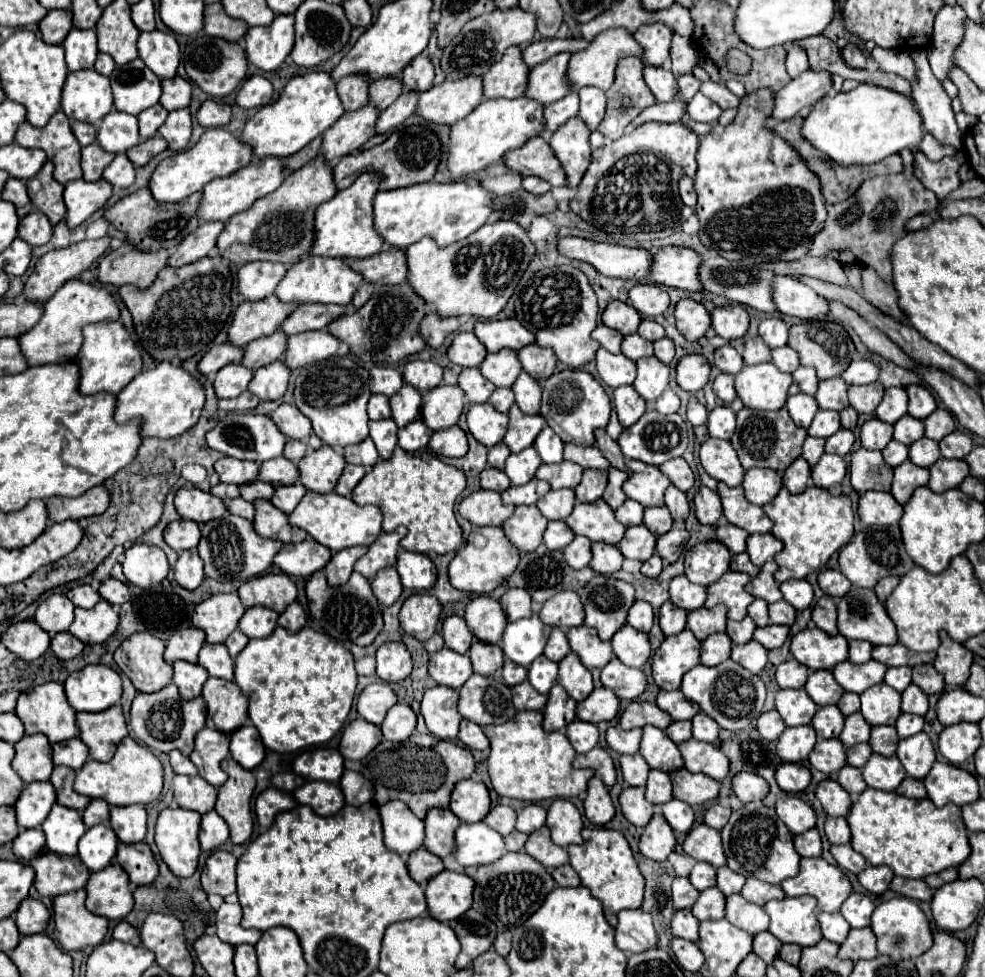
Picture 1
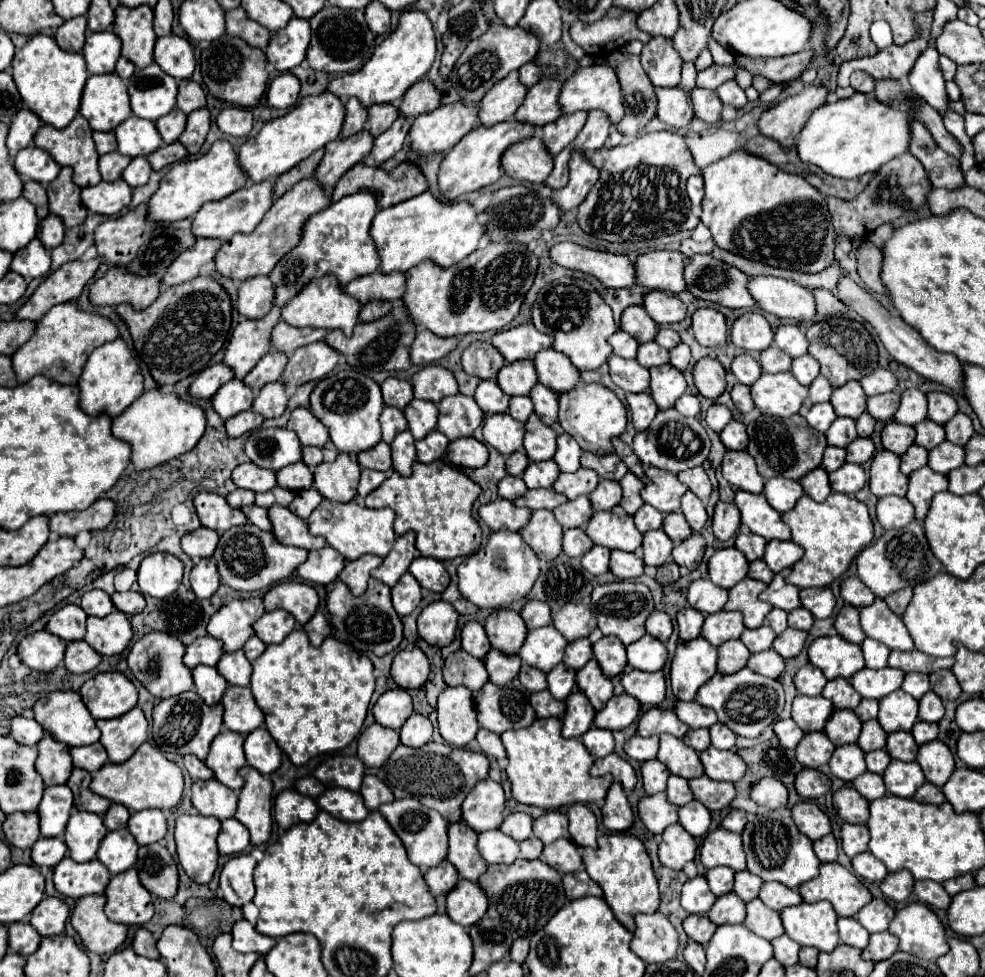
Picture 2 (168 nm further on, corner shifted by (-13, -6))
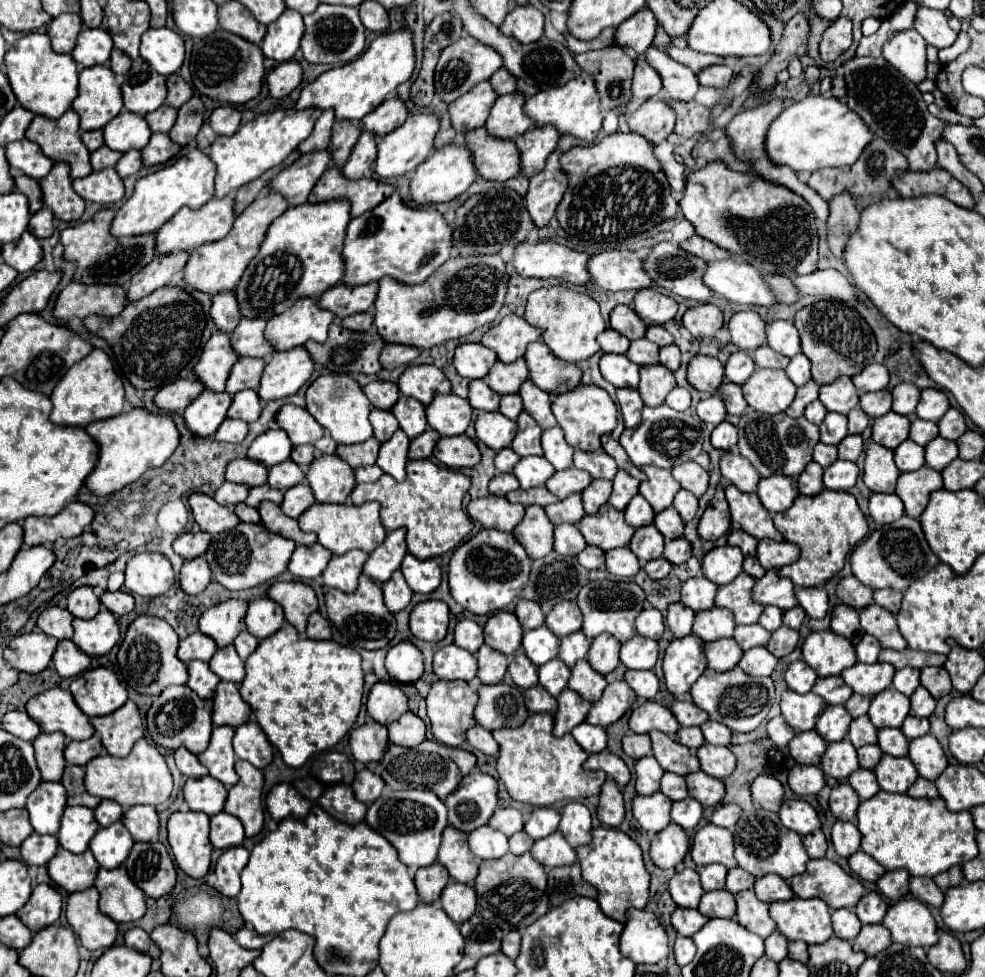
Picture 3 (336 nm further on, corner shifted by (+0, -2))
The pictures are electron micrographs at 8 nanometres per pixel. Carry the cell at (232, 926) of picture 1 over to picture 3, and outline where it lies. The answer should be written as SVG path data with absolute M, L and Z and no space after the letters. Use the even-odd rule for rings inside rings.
M239 928L235 934L233 934L233 938L235 938L235 942L239 944L239 946L243 946L243 948L263 948L273 936L269 936L269 934L257 934L255 930L251 930L251 928Z

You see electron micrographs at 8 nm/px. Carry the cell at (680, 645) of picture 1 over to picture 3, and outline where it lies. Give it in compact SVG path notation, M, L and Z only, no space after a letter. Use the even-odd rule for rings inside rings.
M695 634L675 638L665 650L663 658L663 678L667 690L675 696L689 692L693 682L703 674L705 666L703 640L699 640Z

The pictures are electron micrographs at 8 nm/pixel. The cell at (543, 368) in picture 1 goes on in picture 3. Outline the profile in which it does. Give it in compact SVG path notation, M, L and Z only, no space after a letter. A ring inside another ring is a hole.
M531 342L525 352L525 360L529 366L529 376L531 380L545 392L549 394L559 394L567 392L581 382L581 370L577 364L563 362L559 360L547 344Z

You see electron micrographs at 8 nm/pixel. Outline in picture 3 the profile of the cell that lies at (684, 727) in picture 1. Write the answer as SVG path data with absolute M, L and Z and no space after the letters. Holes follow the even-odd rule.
M691 726L691 728L679 728L679 732L675 734L675 740L691 750L697 750L705 740L703 740L703 734L697 726Z

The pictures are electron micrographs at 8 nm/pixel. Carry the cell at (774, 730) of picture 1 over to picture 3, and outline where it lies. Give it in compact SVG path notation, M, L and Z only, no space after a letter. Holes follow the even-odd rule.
M775 716L767 722L767 734L777 746L787 746L789 740L795 736L795 730L781 716Z

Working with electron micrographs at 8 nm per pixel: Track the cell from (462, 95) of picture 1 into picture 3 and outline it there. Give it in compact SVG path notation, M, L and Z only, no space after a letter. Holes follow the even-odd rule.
M411 114L395 132L379 138L379 156L375 162L375 172L383 178L411 174L421 162L435 150L435 134L439 132L439 118L435 114Z

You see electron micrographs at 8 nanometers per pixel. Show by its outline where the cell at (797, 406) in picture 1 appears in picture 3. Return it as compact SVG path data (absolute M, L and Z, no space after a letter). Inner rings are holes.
M819 400L811 402L811 404L805 408L805 412L803 412L803 416L805 416L807 420L811 420L813 424L821 424L821 420L825 418L825 414L827 414L827 410L825 410L825 406L823 406Z

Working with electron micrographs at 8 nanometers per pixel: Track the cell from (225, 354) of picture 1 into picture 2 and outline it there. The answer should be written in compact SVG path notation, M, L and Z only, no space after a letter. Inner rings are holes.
M222 362L214 364L214 366L202 370L194 378L194 382L188 388L188 394L192 398L196 398L196 400L200 400L200 398L212 398L218 392L218 388L224 386L232 378L234 378L234 372L228 366L224 366Z

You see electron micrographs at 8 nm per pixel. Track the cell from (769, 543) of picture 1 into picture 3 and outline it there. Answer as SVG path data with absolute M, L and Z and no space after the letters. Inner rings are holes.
M769 538L759 540L757 560L765 570L787 566L787 564L795 562L797 558L799 558L799 548L787 540L783 540L783 542L775 542Z

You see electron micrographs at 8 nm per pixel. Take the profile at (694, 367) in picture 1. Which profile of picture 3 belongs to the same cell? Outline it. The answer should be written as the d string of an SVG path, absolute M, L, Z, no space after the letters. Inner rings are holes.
M693 356L687 364L687 382L701 392L713 394L723 380L723 366L713 356Z

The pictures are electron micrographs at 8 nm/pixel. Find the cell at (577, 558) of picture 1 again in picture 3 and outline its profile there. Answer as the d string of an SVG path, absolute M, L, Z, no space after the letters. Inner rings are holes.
M587 546L583 552L577 554L579 564L583 564L587 570L595 570L595 568L603 568L605 566L605 556L603 550L595 548L595 546Z

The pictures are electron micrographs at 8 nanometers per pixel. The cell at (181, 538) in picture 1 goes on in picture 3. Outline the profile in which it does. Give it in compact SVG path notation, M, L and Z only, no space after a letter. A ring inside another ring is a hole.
M195 530L195 532L185 532L181 534L175 542L173 542L173 550L183 556L185 560L189 558L197 558L201 556L207 546L211 542L211 536L207 532L201 532L201 530Z

